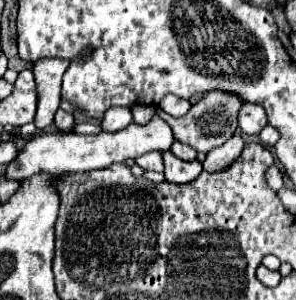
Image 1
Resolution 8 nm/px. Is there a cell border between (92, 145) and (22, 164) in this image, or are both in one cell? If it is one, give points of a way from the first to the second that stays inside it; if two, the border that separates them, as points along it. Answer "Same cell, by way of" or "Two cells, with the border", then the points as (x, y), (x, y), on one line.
Same cell, by way of (57, 157)

